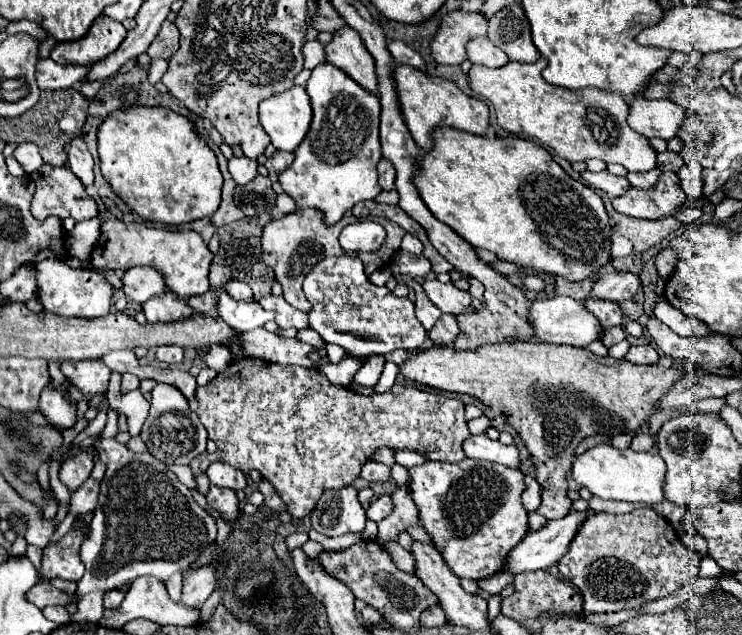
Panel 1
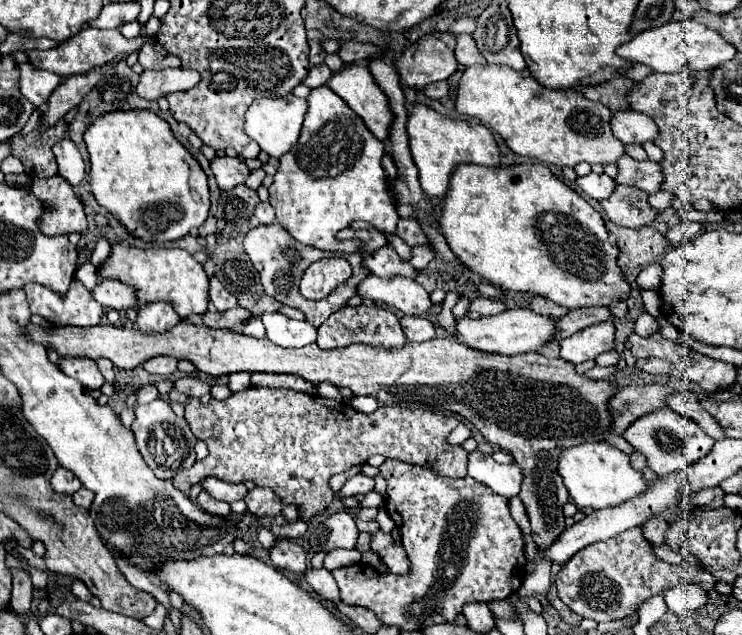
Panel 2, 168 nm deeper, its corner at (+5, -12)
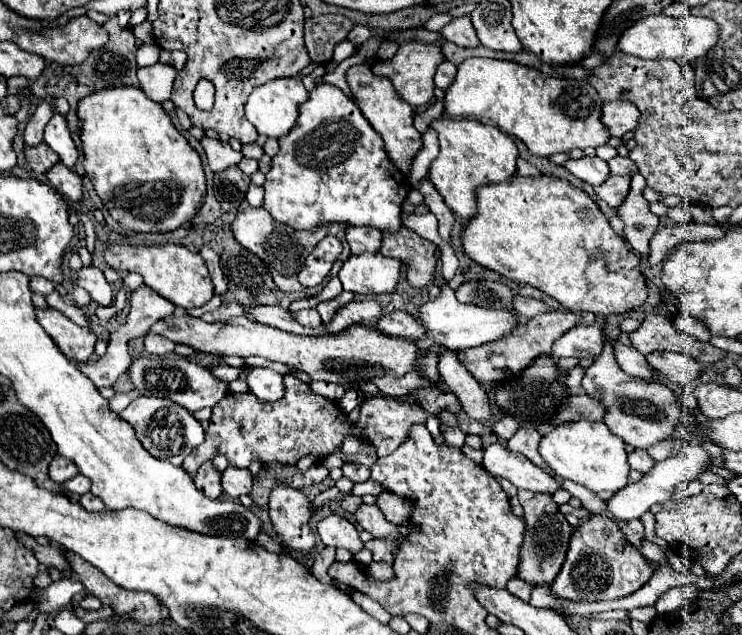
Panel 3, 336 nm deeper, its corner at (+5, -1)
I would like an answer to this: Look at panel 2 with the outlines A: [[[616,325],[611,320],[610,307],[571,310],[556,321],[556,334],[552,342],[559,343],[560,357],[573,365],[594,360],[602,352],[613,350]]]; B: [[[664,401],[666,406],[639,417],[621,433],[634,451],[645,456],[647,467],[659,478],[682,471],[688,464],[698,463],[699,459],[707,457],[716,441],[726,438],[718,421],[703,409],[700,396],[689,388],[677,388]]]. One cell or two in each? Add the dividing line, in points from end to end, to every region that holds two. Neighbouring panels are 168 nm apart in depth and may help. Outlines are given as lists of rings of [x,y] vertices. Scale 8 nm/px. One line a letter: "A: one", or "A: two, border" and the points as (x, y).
A: two, border (610, 320), (594, 323), (566, 336), (558, 342)
B: two, border (666, 405), (692, 419), (715, 441)

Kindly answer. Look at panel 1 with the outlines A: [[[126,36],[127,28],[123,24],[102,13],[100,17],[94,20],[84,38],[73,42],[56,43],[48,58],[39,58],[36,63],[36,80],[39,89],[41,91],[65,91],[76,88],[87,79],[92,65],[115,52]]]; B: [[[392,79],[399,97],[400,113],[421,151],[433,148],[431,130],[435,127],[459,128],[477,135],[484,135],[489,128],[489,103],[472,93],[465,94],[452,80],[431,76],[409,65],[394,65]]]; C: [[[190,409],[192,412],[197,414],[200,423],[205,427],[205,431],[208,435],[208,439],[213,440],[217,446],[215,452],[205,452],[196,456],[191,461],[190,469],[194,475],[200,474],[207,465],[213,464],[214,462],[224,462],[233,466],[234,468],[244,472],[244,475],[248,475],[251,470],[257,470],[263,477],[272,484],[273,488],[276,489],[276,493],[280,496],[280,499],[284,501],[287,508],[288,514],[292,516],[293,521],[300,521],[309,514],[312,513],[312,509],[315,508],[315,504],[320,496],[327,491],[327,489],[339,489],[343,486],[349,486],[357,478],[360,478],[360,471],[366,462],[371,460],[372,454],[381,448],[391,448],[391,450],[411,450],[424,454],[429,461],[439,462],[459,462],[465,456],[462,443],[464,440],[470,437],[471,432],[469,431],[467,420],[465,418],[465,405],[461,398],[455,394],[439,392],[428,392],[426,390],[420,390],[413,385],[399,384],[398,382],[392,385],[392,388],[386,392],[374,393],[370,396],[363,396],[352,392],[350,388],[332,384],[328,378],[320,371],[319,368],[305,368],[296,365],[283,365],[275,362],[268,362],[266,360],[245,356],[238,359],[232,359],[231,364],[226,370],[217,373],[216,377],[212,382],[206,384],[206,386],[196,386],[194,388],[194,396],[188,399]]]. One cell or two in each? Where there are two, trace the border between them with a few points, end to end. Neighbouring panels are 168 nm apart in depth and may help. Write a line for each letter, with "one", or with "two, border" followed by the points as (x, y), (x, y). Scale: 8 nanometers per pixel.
A: two, border (48, 57), (62, 64), (79, 64), (90, 67)
B: one
C: one

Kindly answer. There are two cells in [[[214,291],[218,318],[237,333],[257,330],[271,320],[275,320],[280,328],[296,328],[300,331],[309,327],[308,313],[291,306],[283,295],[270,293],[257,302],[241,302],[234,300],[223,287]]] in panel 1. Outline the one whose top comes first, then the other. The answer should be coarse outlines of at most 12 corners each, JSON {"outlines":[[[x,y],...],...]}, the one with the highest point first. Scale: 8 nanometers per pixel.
{"outlines":[[[214,291],[218,318],[237,333],[257,330],[273,313]],[[270,293],[256,302],[280,328],[309,327],[308,313]]]}

